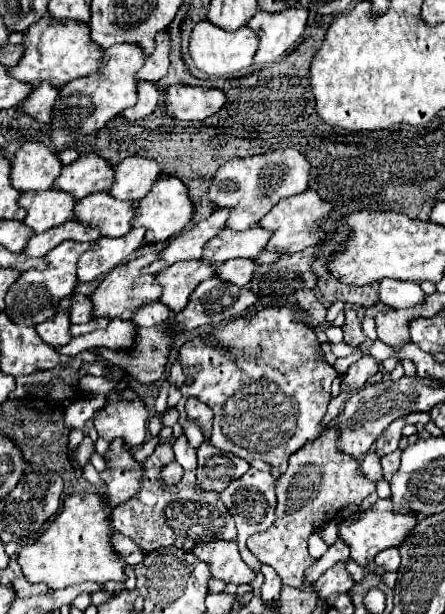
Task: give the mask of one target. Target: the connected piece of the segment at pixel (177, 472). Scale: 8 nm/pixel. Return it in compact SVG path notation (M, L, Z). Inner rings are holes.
M173 461L169 465L163 467L161 472L161 479L165 481L165 485L176 485L184 474L184 469L176 462Z

